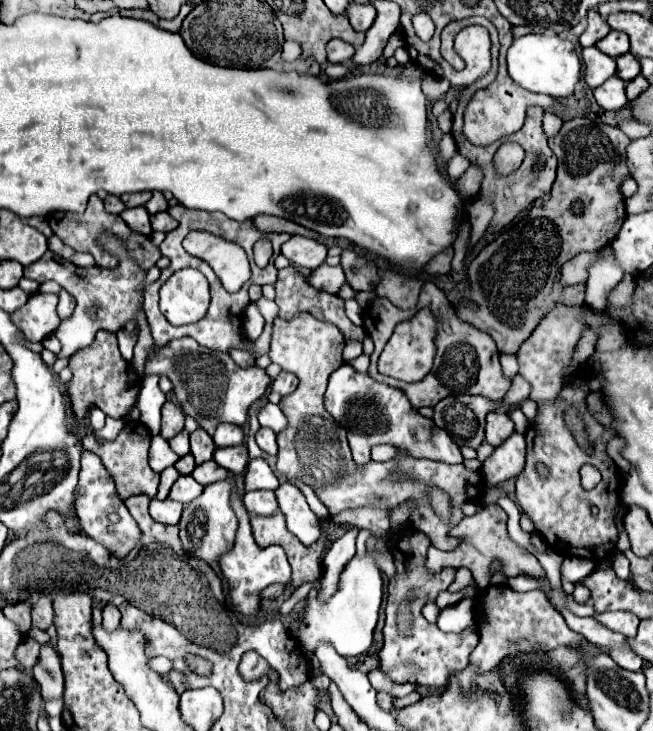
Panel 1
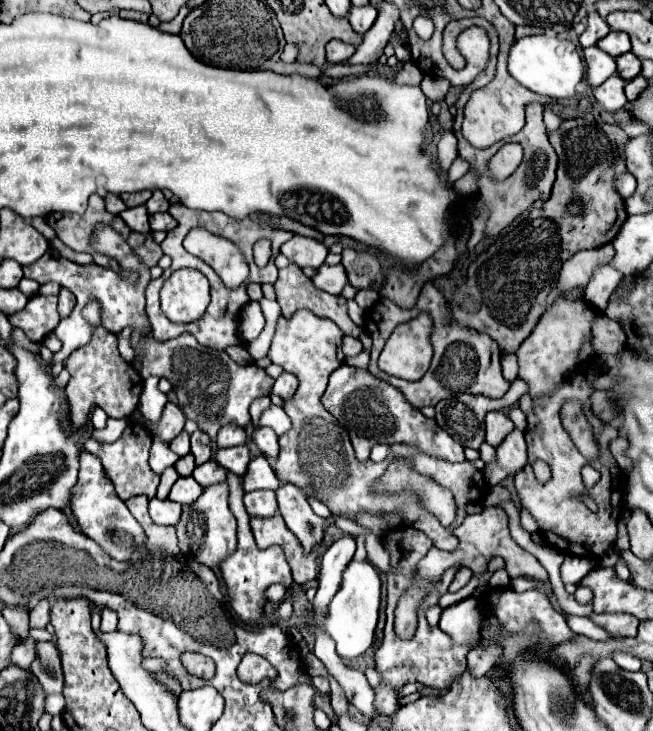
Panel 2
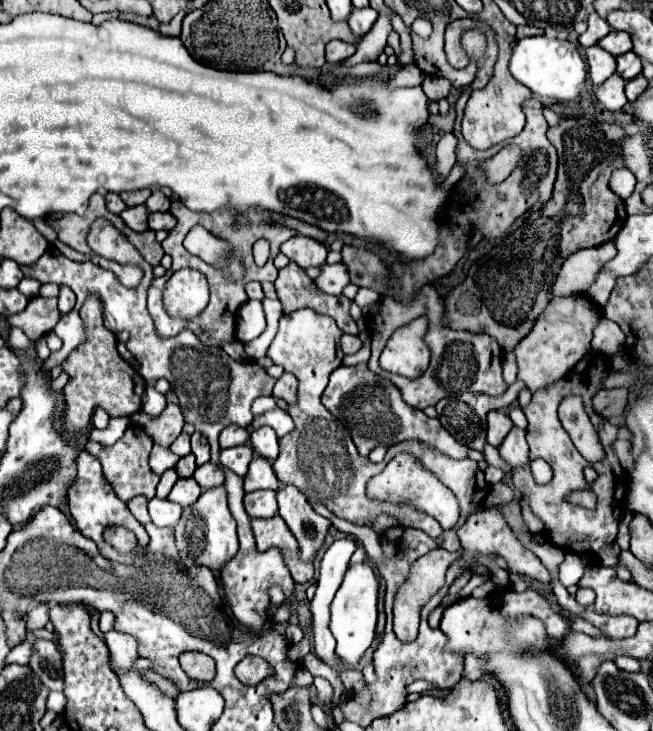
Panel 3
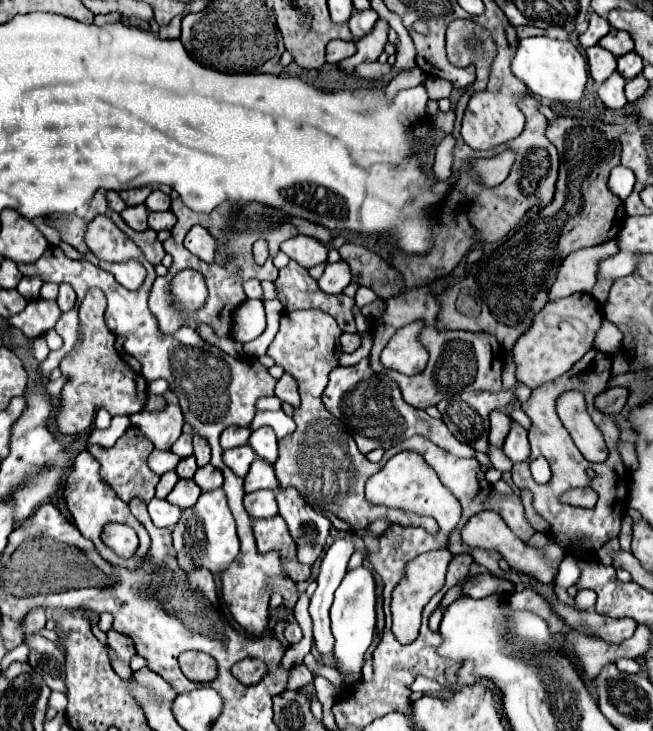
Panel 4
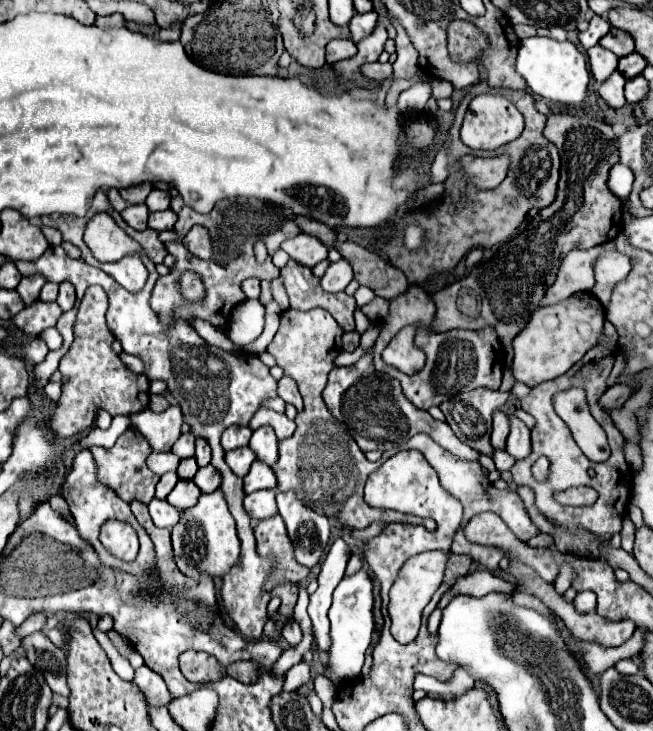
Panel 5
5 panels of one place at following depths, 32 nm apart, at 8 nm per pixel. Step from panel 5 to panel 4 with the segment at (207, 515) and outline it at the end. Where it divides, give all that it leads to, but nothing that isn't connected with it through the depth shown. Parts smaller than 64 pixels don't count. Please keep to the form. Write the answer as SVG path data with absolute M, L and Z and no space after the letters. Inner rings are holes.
M216 488L212 492L204 492L198 502L184 510L178 524L174 526L172 532L174 538L174 548L176 548L176 558L178 558L178 566L184 572L192 572L192 564L196 568L206 568L212 574L222 574L228 564L232 564L240 552L240 542L236 536L236 524L234 518L228 510L226 504L226 494L222 488Z

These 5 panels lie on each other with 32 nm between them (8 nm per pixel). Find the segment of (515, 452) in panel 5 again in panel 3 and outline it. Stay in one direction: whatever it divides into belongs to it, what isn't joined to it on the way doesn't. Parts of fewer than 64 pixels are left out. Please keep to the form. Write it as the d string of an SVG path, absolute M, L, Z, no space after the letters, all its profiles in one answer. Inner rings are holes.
M512 428L506 436L506 440L502 442L500 446L500 454L502 458L512 466L522 466L522 464L528 464L528 442L526 442L526 430L520 430L520 428Z

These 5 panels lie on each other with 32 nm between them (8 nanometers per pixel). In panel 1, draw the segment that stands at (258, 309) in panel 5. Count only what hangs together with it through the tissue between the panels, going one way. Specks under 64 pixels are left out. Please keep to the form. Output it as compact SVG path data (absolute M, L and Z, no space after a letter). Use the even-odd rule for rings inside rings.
M254 302L248 304L248 308L244 310L244 322L242 322L242 332L248 340L256 340L262 334L264 328L264 318L258 310L258 306Z

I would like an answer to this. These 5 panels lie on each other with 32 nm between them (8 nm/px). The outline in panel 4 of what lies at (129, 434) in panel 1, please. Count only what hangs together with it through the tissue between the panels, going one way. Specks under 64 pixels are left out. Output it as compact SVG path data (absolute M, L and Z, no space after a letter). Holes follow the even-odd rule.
M130 426L112 448L88 446L88 450L100 464L100 478L104 478L104 482L118 494L118 498L122 498L126 502L130 502L132 498L140 498L144 502L154 498L154 488L156 488L160 476L156 476L156 474L152 476L152 470L146 464L146 458L150 456L154 446L138 428Z

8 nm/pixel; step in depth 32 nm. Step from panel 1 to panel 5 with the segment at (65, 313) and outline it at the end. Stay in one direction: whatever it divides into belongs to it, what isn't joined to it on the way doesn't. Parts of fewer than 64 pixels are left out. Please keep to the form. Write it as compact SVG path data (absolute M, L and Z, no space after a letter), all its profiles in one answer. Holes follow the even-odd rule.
M62 282L62 284L60 284L60 294L58 294L58 300L56 300L56 302L60 304L62 310L70 310L70 308L74 306L76 294L74 294L72 284L68 284L68 282Z

